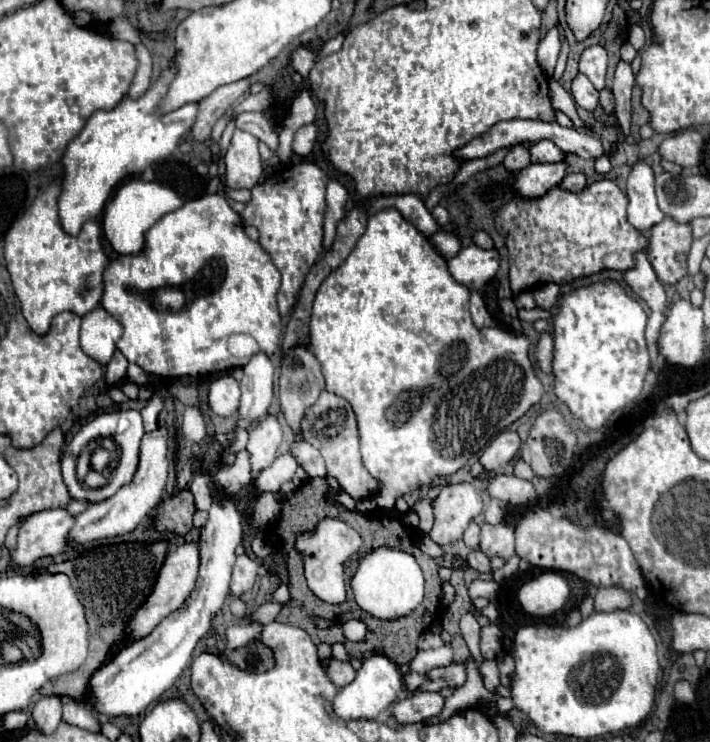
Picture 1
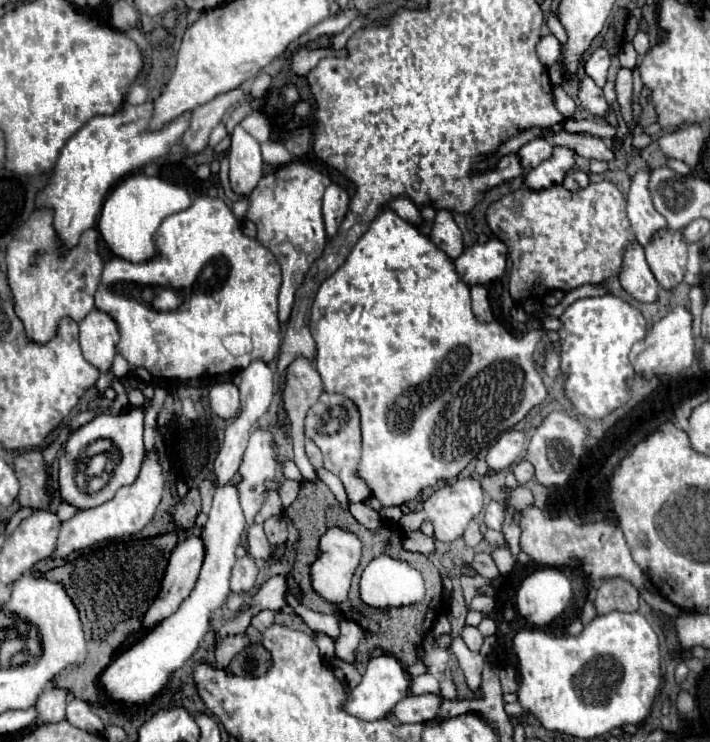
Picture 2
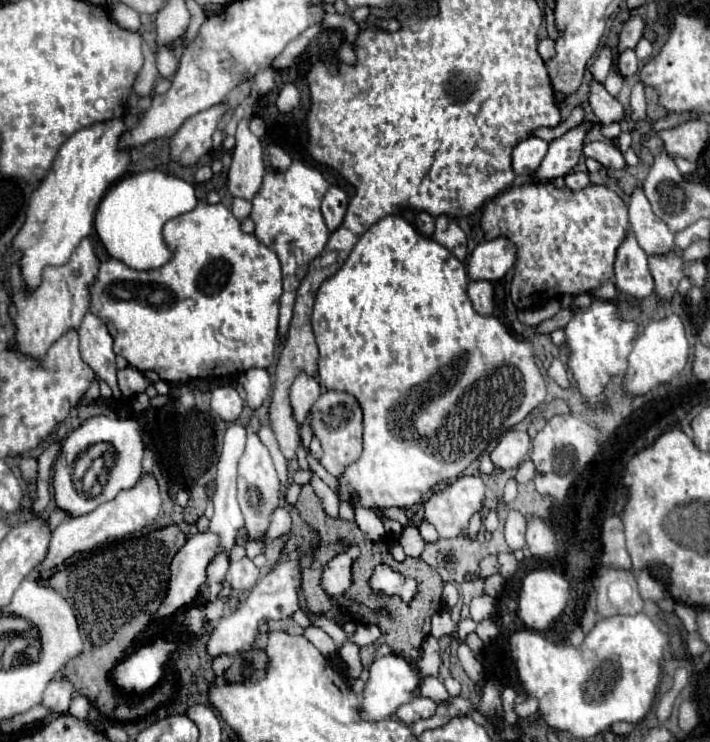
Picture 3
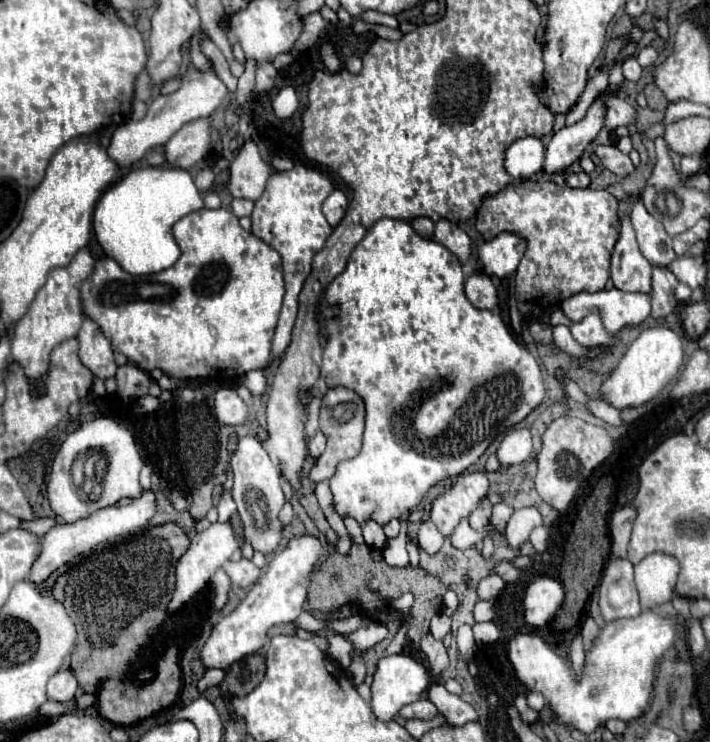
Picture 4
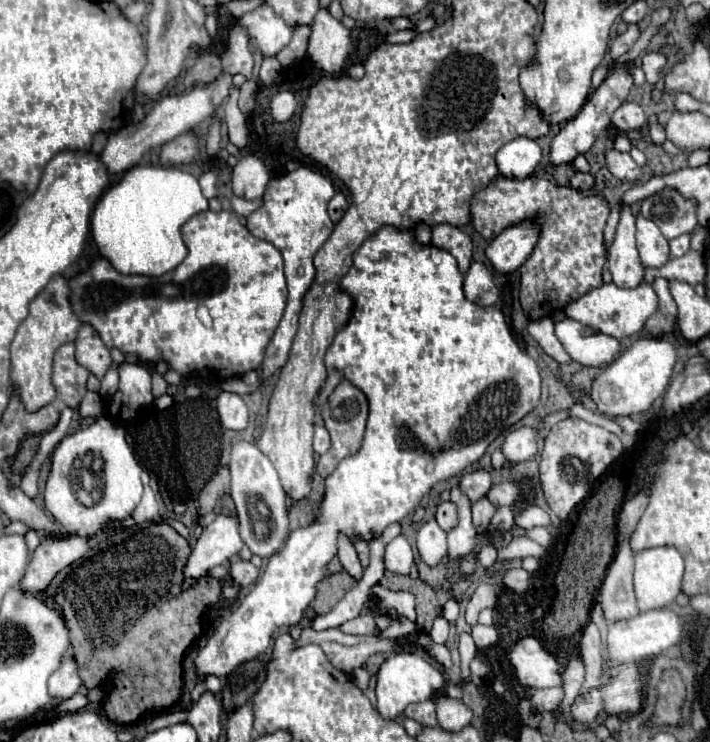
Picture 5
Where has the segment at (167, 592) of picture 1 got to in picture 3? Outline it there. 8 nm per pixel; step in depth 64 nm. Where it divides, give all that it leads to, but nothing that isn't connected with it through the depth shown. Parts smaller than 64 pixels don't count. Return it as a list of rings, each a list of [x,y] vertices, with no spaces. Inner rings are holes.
[[[210,530],[208,532],[198,532],[192,538],[188,538],[188,542],[180,548],[180,552],[172,560],[170,588],[168,588],[168,594],[162,602],[162,606],[156,612],[158,618],[172,616],[182,606],[190,604],[190,600],[194,600],[194,596],[198,594],[198,588],[206,582],[206,568],[208,568],[210,560],[214,560],[214,556],[218,556],[218,552],[222,552],[222,544],[218,544],[218,536],[214,536],[214,532],[210,532]]]

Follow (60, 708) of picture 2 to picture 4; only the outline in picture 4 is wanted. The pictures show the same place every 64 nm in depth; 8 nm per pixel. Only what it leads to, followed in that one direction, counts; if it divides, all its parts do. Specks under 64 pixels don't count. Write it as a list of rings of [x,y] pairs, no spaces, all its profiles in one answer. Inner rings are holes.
[[[70,668],[58,670],[48,682],[48,700],[70,702],[78,690],[78,680]]]

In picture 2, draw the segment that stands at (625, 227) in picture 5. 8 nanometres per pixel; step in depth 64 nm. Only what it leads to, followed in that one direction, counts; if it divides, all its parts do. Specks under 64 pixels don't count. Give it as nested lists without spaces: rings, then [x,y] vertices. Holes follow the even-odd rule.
[[[636,242],[626,246],[622,270],[620,270],[620,284],[622,288],[632,294],[640,302],[654,302],[658,298],[658,282],[650,272],[644,256],[644,248]]]

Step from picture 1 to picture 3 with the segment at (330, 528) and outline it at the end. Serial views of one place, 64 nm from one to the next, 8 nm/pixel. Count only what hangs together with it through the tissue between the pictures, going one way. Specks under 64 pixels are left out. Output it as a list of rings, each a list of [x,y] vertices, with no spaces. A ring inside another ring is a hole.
[[[350,548],[328,562],[322,574],[322,586],[330,596],[340,596],[350,588],[350,566],[358,554],[358,548]]]

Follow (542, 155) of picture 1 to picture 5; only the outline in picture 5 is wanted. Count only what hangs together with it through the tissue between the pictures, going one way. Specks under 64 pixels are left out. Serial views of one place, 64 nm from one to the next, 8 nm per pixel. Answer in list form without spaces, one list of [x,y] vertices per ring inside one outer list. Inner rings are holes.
[[[516,138],[496,152],[498,172],[506,178],[526,178],[540,162],[540,146],[530,138]]]

